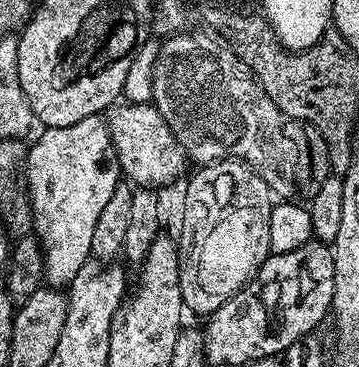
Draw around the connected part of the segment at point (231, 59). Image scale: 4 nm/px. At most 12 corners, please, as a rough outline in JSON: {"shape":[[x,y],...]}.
{"shape":[[167,37],[151,103],[198,166],[233,159],[281,201],[298,146],[236,50]]}

